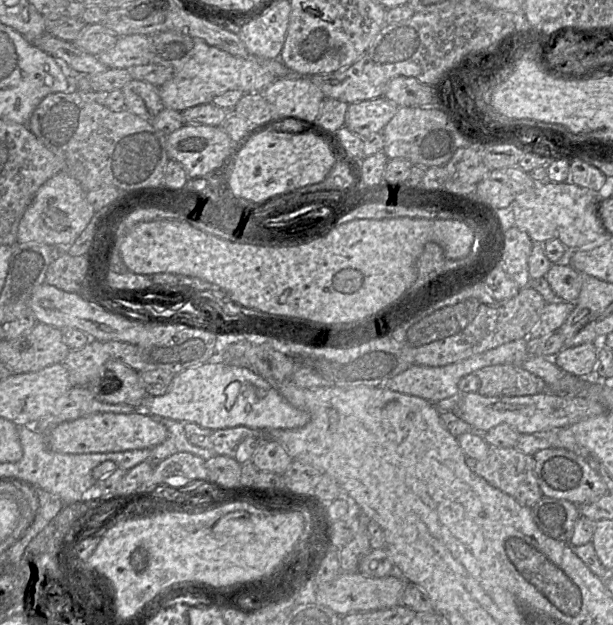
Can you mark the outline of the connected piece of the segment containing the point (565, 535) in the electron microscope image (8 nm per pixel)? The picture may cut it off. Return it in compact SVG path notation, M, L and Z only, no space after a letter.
M543 496L531 509L536 525L545 535L570 542L576 522L581 517L576 504Z

